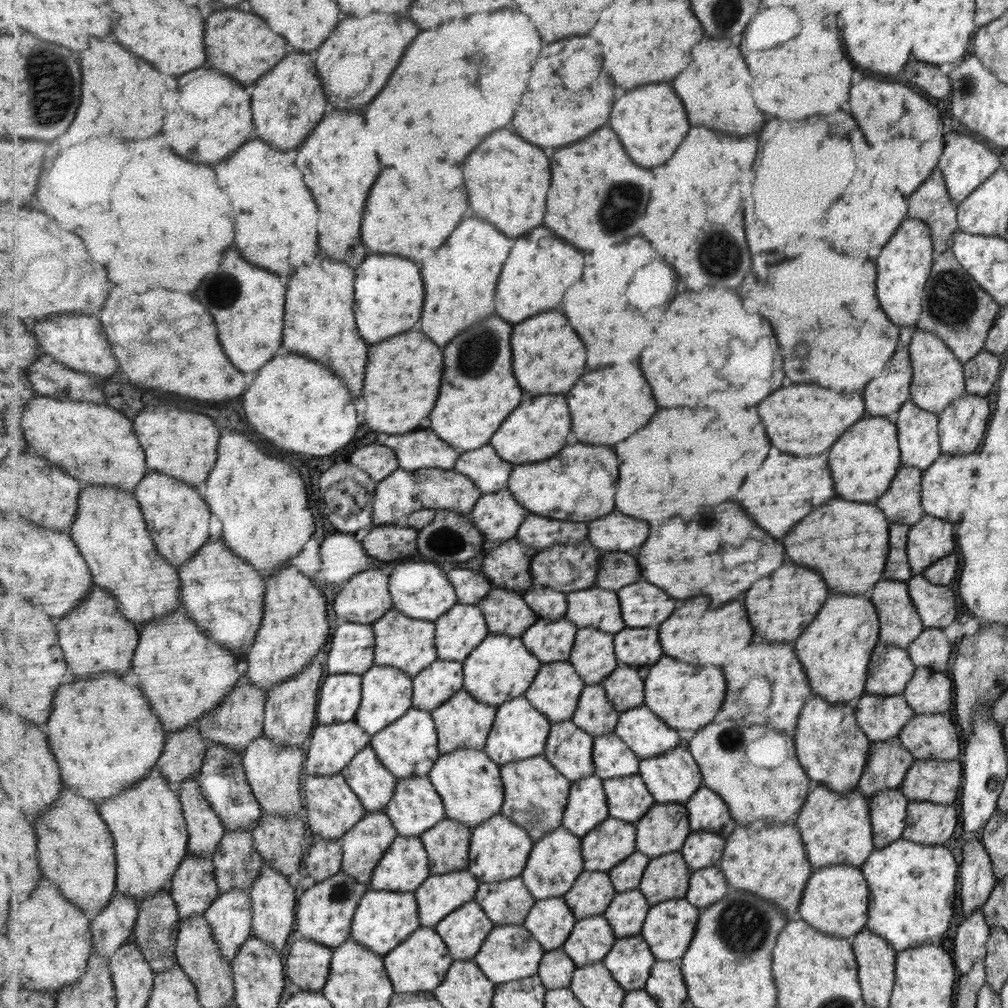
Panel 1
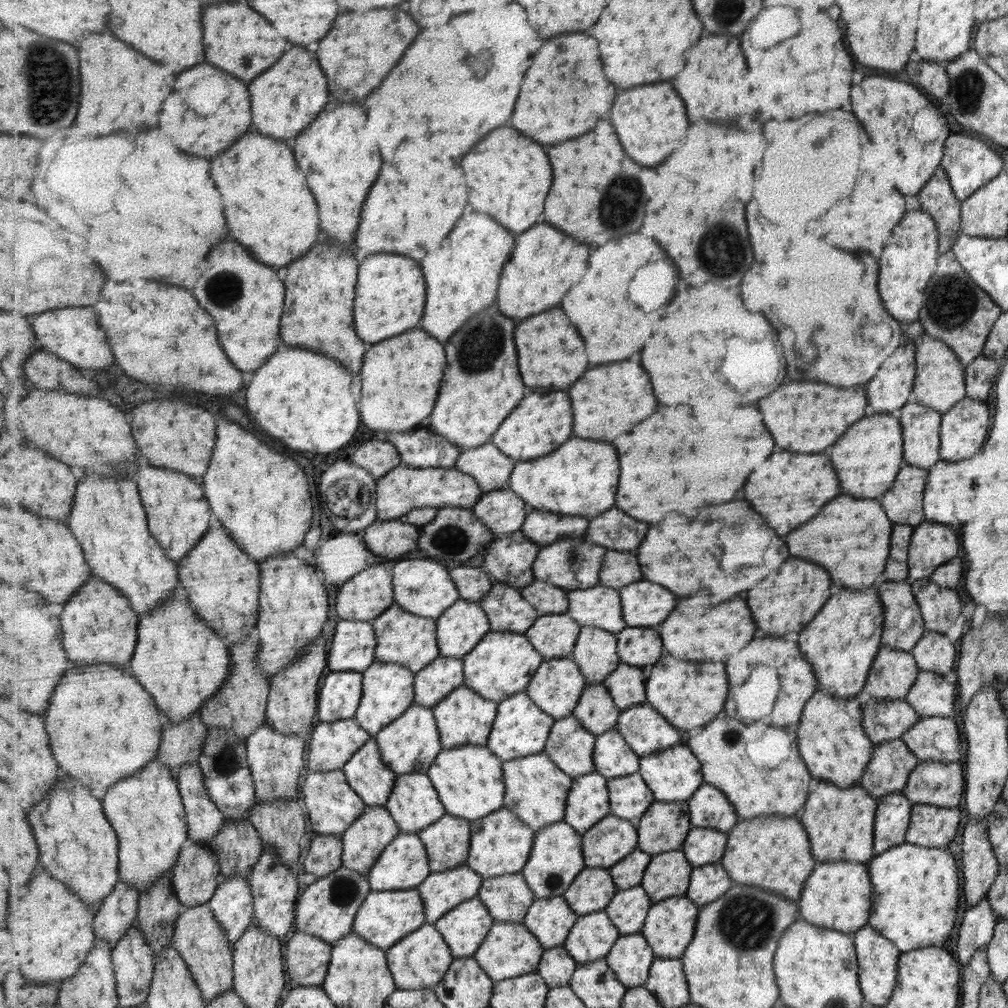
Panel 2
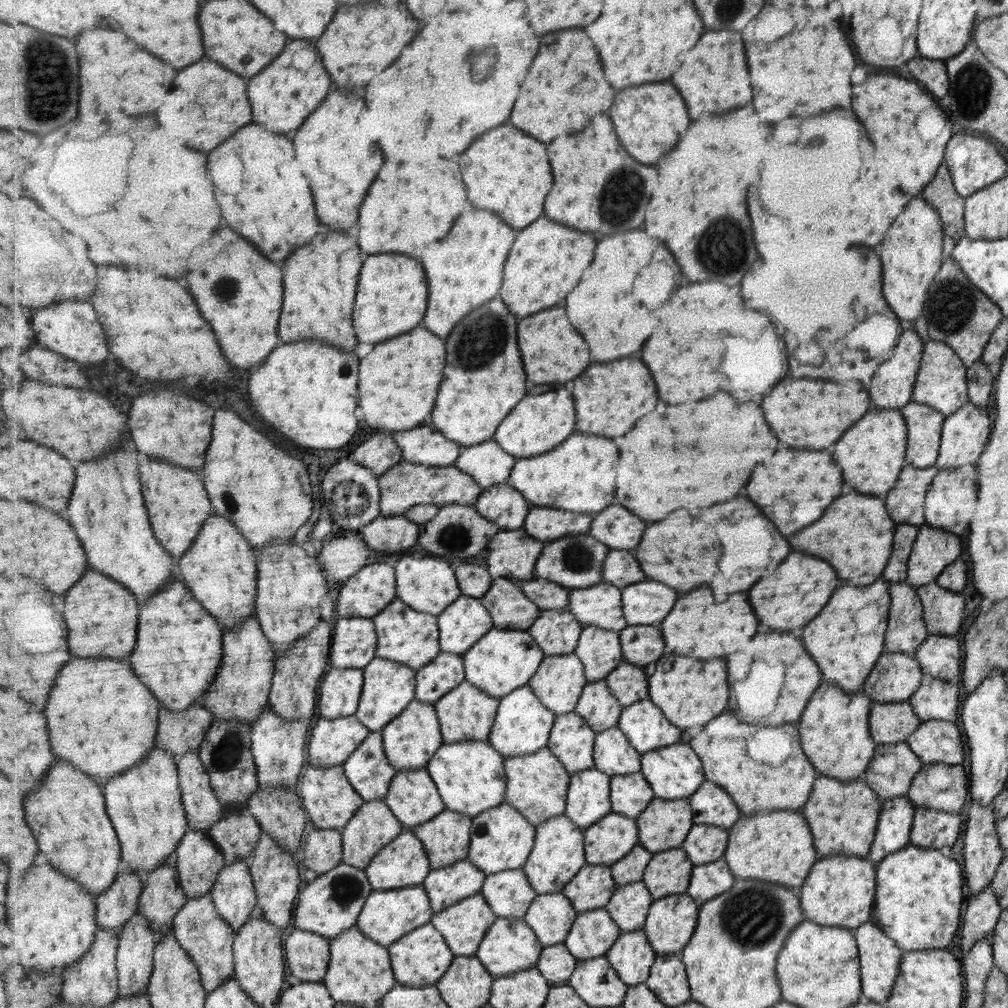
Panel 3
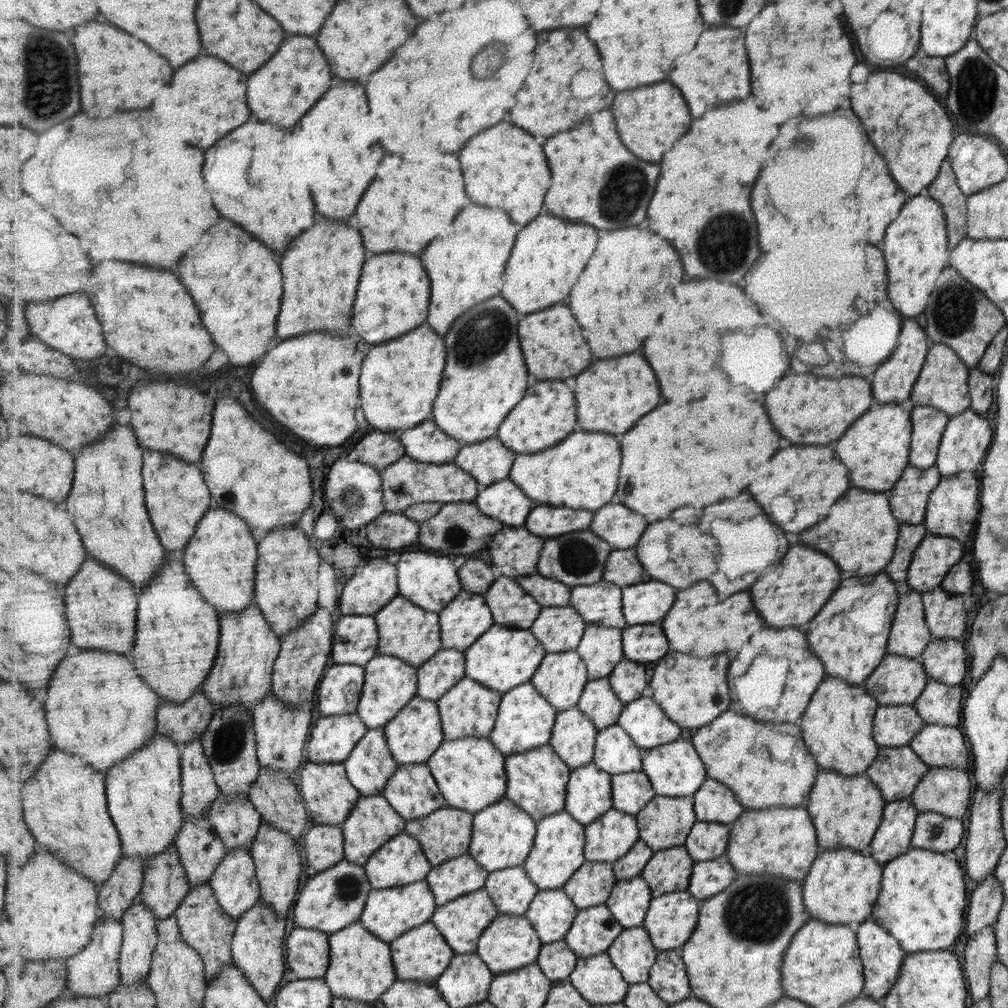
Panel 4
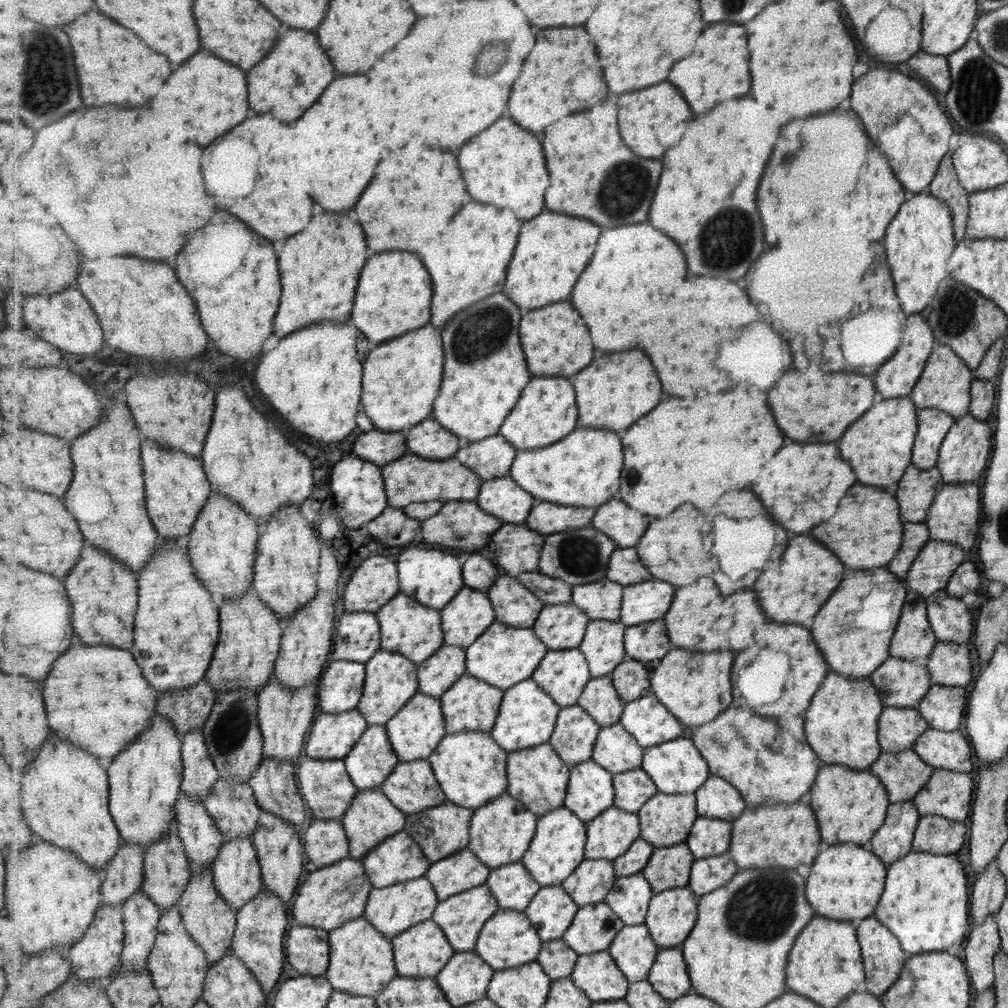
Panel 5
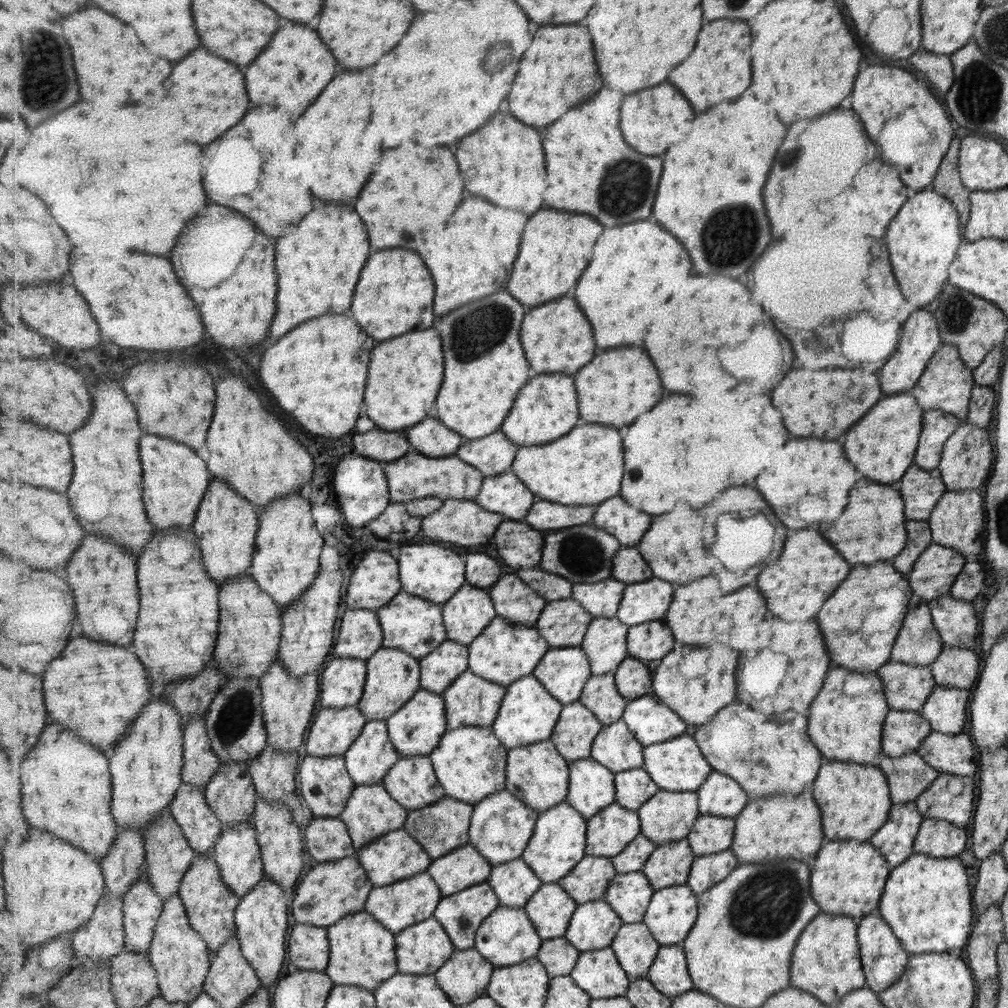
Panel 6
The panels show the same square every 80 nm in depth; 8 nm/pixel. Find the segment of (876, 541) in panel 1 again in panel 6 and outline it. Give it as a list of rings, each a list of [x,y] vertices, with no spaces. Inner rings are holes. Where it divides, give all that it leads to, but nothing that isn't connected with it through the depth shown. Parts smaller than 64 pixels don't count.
[[[861,478],[853,484],[853,492],[849,492],[849,508],[845,508],[833,524],[821,524],[817,530],[829,544],[833,544],[833,548],[837,548],[837,552],[841,552],[841,556],[845,556],[845,560],[849,560],[849,564],[873,564],[877,560],[890,562],[889,558],[892,559],[907,540],[902,510],[901,498],[895,490]]]

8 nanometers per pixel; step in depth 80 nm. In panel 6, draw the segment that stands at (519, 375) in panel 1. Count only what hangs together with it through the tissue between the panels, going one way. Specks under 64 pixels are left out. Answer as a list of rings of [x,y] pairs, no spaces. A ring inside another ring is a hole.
[[[561,298],[541,308],[531,308],[525,316],[525,328],[521,330],[521,340],[529,356],[529,364],[537,374],[543,372],[563,372],[577,374],[595,358],[595,340],[589,318],[583,314],[573,298]]]

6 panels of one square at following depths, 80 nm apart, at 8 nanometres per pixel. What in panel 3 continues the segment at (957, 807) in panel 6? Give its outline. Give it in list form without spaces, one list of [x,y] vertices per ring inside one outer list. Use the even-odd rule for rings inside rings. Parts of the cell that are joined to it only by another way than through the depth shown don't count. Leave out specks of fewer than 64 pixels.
[[[924,764],[911,779],[905,797],[913,806],[957,813],[965,804],[968,777],[961,764]]]

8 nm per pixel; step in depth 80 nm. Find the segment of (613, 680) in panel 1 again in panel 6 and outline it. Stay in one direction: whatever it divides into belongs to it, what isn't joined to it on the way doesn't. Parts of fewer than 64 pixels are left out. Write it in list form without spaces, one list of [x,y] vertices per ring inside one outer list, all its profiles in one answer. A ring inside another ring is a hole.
[[[629,656],[616,671],[617,689],[627,700],[649,695],[654,686],[653,676],[645,662]]]

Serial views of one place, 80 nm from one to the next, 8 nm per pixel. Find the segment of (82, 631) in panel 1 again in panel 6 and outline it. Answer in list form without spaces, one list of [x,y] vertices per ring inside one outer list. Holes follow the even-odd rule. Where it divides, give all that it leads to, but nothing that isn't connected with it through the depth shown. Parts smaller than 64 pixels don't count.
[[[89,534],[85,536],[85,544],[81,546],[81,552],[77,552],[77,556],[73,556],[73,564],[69,564],[67,568],[67,582],[73,588],[73,594],[77,596],[77,620],[83,626],[83,634],[91,640],[97,642],[97,634],[95,632],[95,620],[93,614],[99,610],[99,606],[115,606],[115,608],[125,608],[121,610],[123,620],[129,620],[129,628],[125,632],[125,636],[121,636],[117,640],[119,646],[129,646],[133,642],[135,636],[135,626],[137,626],[137,616],[139,616],[139,588],[137,556],[129,554],[125,548],[121,546],[113,546],[110,538],[99,536],[98,534]]]

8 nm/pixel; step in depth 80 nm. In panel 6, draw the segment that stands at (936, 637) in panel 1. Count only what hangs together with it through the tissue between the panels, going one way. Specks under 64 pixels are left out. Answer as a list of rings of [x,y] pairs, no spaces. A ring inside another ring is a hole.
[[[943,645],[929,669],[935,685],[971,690],[978,680],[977,666],[979,658],[972,650]]]

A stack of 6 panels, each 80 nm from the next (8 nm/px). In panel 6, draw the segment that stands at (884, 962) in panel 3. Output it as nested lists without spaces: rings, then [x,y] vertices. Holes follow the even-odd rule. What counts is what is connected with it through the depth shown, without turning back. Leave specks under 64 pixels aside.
[[[872,912],[858,919],[857,940],[860,943],[861,968],[865,976],[863,988],[867,987],[878,994],[899,978],[909,954],[903,952],[903,948],[891,934],[889,926],[883,922],[882,918],[879,918],[878,913]]]

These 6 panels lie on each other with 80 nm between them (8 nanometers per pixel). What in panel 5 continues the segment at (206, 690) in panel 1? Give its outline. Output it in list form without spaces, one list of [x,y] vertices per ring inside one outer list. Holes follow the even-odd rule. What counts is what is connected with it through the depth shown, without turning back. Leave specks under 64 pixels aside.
[[[176,540],[174,542],[175,547],[169,550],[169,560],[165,558],[165,552],[157,552],[149,566],[139,572],[141,608],[137,612],[137,644],[131,650],[141,668],[145,668],[149,682],[157,690],[165,692],[185,691],[206,678],[221,634],[219,603],[214,600],[212,592],[199,582],[188,548],[181,549],[176,545]]]

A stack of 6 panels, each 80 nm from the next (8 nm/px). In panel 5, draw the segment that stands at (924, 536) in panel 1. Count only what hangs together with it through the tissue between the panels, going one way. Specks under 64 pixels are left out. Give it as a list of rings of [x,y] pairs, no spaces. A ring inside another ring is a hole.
[[[929,539],[911,561],[903,582],[908,589],[915,591],[922,597],[928,597],[935,591],[940,591],[944,588],[947,579],[953,574],[955,568],[966,559],[966,555],[953,543]]]

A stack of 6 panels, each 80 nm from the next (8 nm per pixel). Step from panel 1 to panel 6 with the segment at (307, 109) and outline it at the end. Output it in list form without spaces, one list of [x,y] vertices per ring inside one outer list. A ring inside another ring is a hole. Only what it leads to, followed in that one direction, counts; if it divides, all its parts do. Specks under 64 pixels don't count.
[[[285,20],[285,26],[281,26],[281,32],[277,32],[273,44],[269,44],[269,48],[249,66],[247,74],[243,72],[249,84],[247,96],[251,96],[253,104],[269,104],[275,108],[283,108],[291,114],[303,114],[313,104],[313,100],[327,88],[327,84],[335,78],[335,74],[337,74],[337,60],[331,54],[331,50],[323,44],[321,36],[309,26],[293,24],[289,20]]]

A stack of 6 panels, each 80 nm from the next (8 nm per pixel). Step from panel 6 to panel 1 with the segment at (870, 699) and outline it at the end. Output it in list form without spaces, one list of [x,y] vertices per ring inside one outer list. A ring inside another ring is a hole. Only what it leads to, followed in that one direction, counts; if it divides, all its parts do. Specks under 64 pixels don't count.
[[[815,695],[801,707],[800,718],[795,740],[797,757],[805,776],[840,794],[855,790],[861,771],[866,766],[871,742],[856,723],[852,703],[829,704]]]

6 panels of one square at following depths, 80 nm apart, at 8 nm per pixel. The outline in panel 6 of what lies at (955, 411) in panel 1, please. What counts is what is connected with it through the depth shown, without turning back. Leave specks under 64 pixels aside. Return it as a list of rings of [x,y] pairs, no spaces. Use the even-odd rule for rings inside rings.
[[[963,422],[945,440],[936,468],[940,472],[946,490],[981,491],[989,476],[993,458],[994,453],[991,451],[986,431]]]

